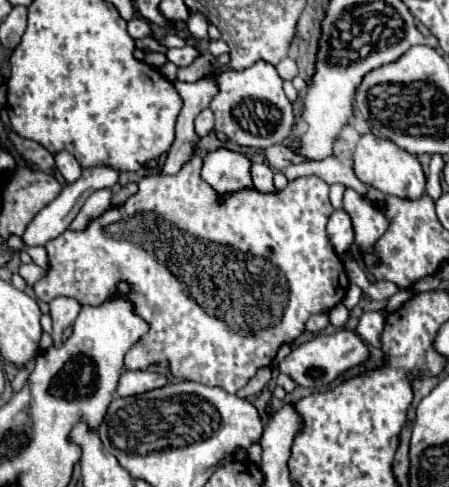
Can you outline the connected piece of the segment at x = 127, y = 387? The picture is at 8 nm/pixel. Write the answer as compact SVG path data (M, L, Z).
M123 371L121 379L119 379L117 395L129 397L129 395L137 395L137 393L165 387L167 383L169 383L169 379L161 373L155 373L155 371Z

